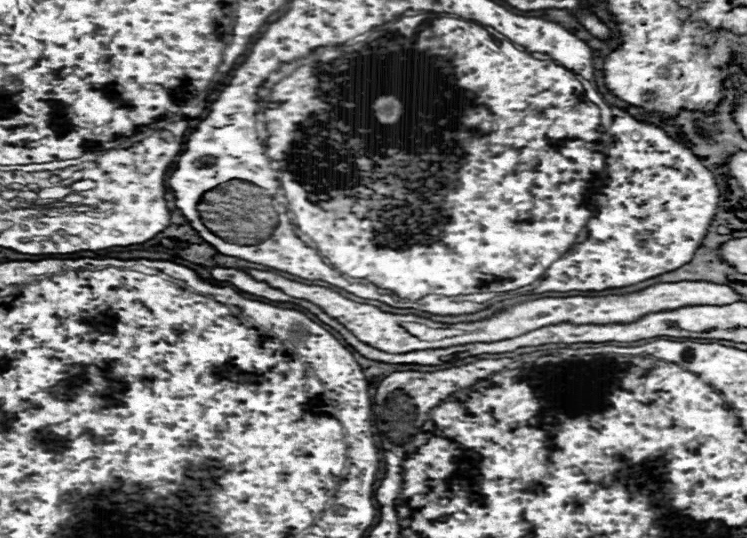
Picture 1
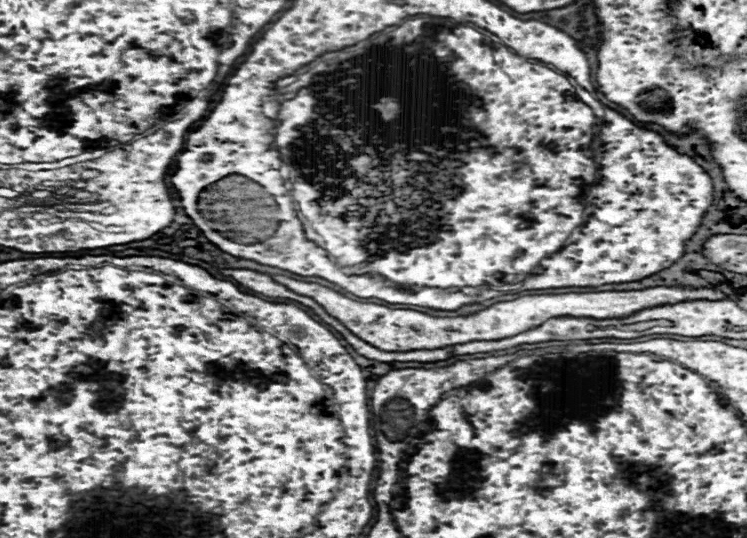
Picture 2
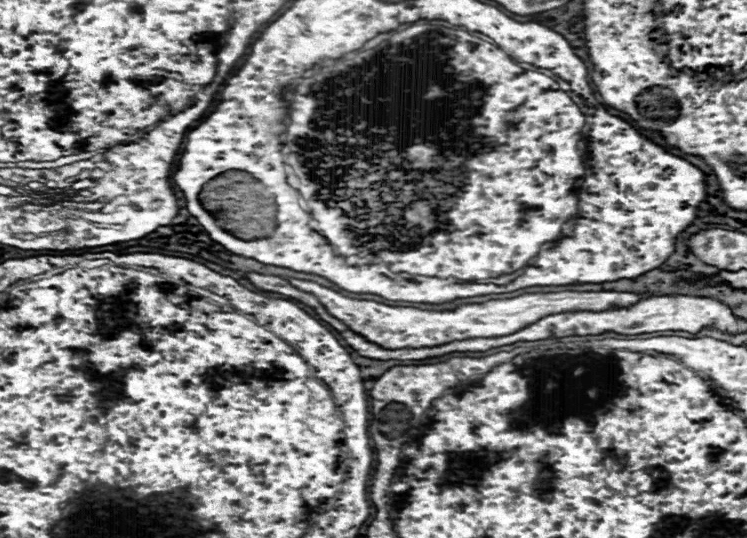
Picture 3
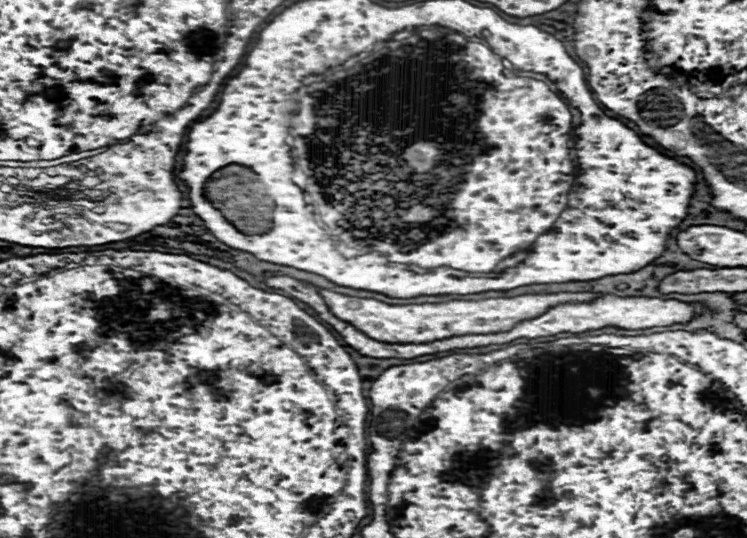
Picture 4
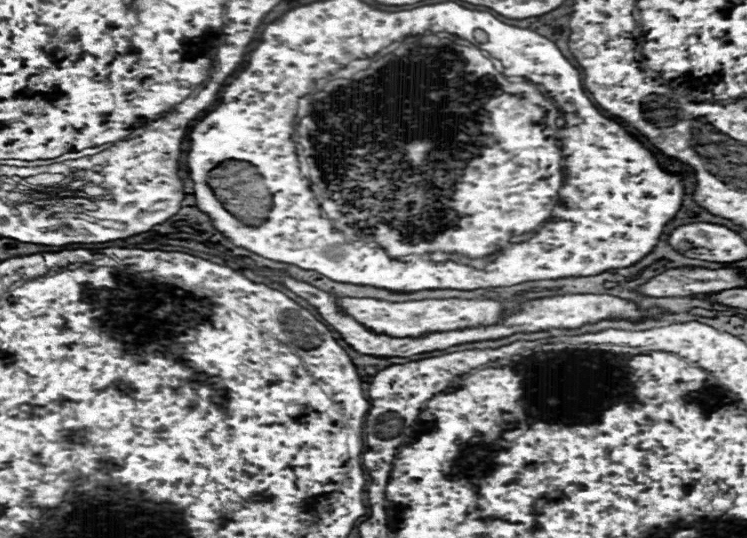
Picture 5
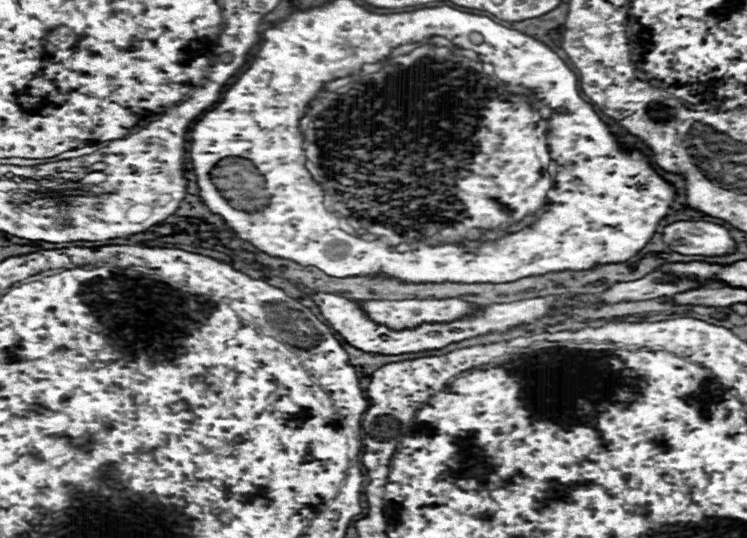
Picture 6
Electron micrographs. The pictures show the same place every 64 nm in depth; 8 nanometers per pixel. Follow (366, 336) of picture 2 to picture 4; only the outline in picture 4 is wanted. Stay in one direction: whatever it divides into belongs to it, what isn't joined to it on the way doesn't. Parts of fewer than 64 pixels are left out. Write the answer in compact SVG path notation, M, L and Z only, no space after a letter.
M318 288L326 306L348 324L354 324L360 332L366 332L372 340L382 340L388 344L426 344L430 340L444 340L450 336L466 336L466 334L494 334L506 332L518 324L518 320L530 320L530 316L542 316L546 308L554 304L566 302L590 302L604 294L594 292L560 292L560 294L524 294L516 298L488 298L478 302L466 300L450 300L444 304L406 304L406 306L392 306L372 298L352 298L342 296L332 290Z

